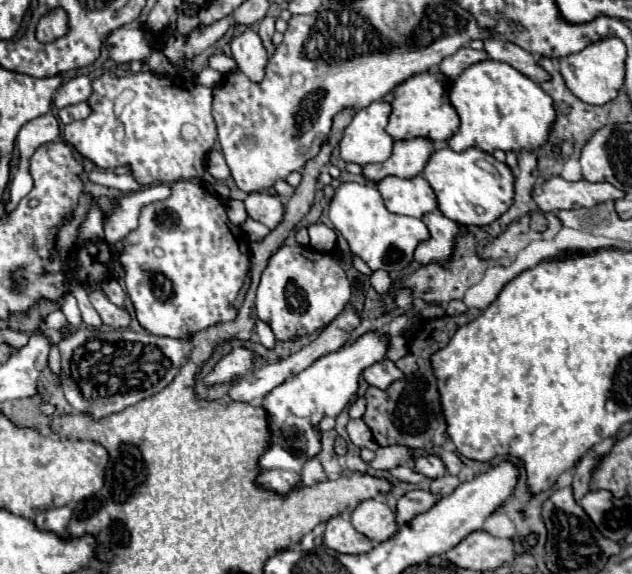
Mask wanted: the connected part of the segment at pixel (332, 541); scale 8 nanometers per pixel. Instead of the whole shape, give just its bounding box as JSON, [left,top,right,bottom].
[324,516,374,554]

